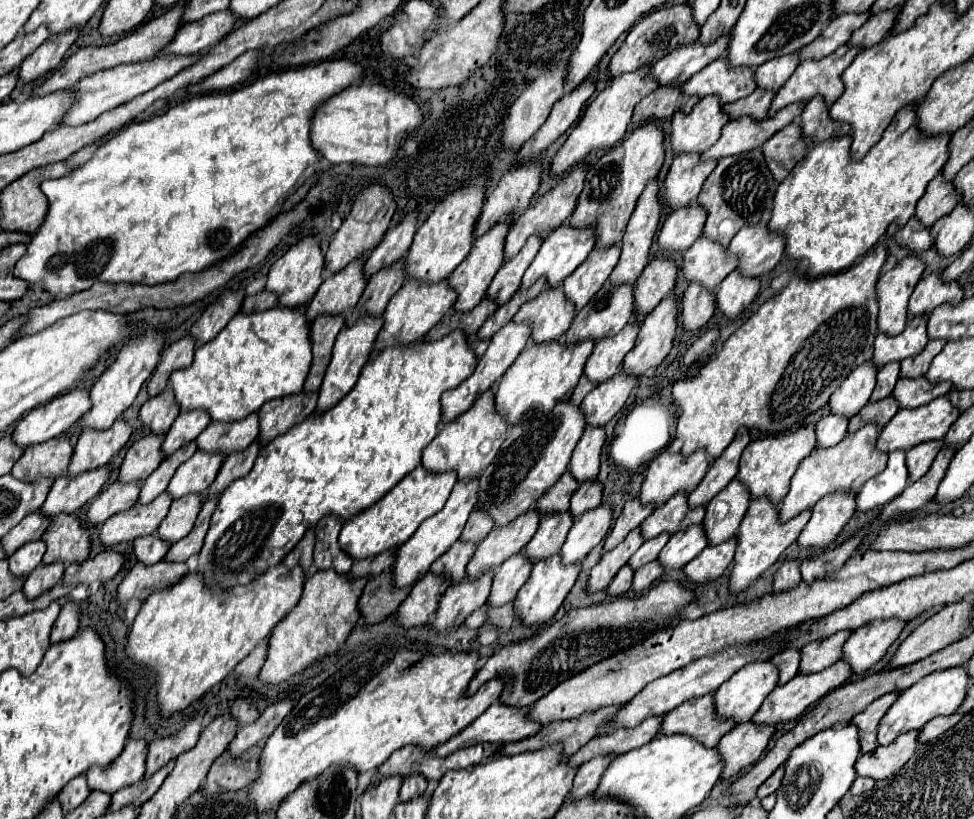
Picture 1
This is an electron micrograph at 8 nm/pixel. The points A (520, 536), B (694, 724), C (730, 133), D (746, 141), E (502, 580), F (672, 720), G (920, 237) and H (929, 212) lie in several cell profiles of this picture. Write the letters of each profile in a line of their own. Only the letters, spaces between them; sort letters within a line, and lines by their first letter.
A
B F
C D
E
G
H

